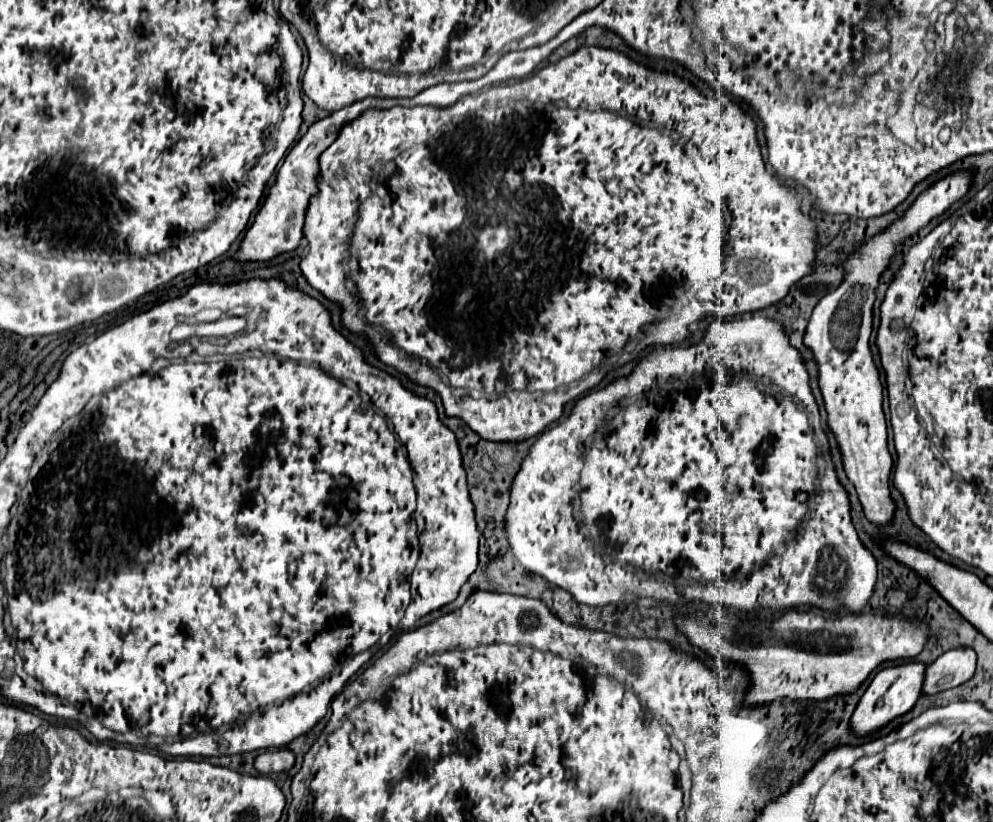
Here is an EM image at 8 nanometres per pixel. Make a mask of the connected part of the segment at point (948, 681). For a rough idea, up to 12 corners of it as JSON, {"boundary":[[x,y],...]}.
{"boundary":[[970,646],[944,652],[926,668],[924,692],[964,684],[976,670]]}

